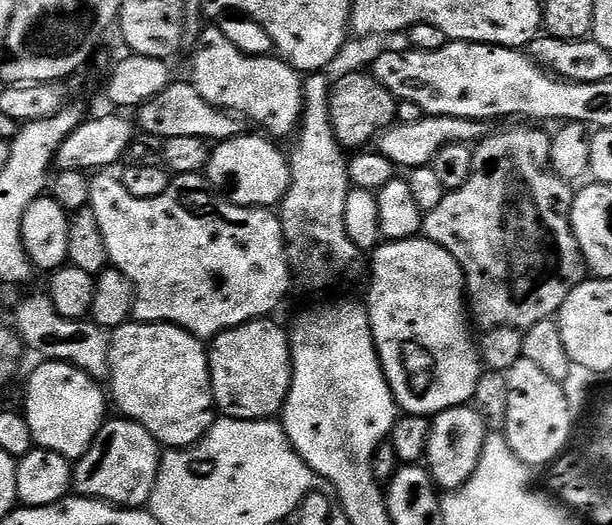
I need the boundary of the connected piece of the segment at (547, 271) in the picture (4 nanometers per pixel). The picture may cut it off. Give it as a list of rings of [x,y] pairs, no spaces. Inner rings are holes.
[[[521,125],[525,127],[513,127],[510,131],[501,131],[490,133],[480,140],[472,148],[473,161],[469,168],[469,176],[465,184],[459,189],[450,191],[445,194],[443,201],[439,201],[439,205],[435,205],[435,209],[424,212],[423,215],[423,235],[424,238],[438,243],[443,249],[447,249],[447,253],[451,253],[451,257],[455,257],[455,261],[459,261],[461,272],[465,275],[465,290],[467,292],[467,307],[471,312],[471,319],[474,324],[477,323],[483,330],[489,331],[485,336],[479,339],[479,354],[483,360],[484,366],[490,371],[500,371],[507,373],[511,369],[511,365],[515,365],[515,361],[523,358],[521,350],[523,349],[522,333],[535,326],[539,321],[544,319],[553,319],[557,312],[560,311],[563,301],[567,301],[567,297],[587,278],[587,268],[585,266],[585,258],[579,249],[579,241],[573,232],[573,226],[569,220],[569,214],[573,208],[574,188],[566,180],[560,179],[553,172],[549,165],[549,141],[550,136],[544,135],[541,131],[536,131],[536,126]]]

